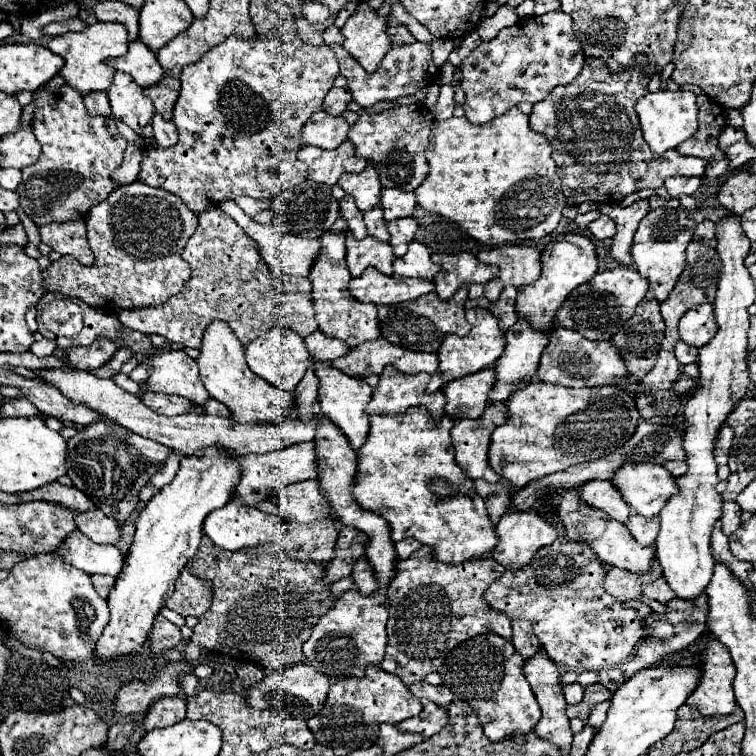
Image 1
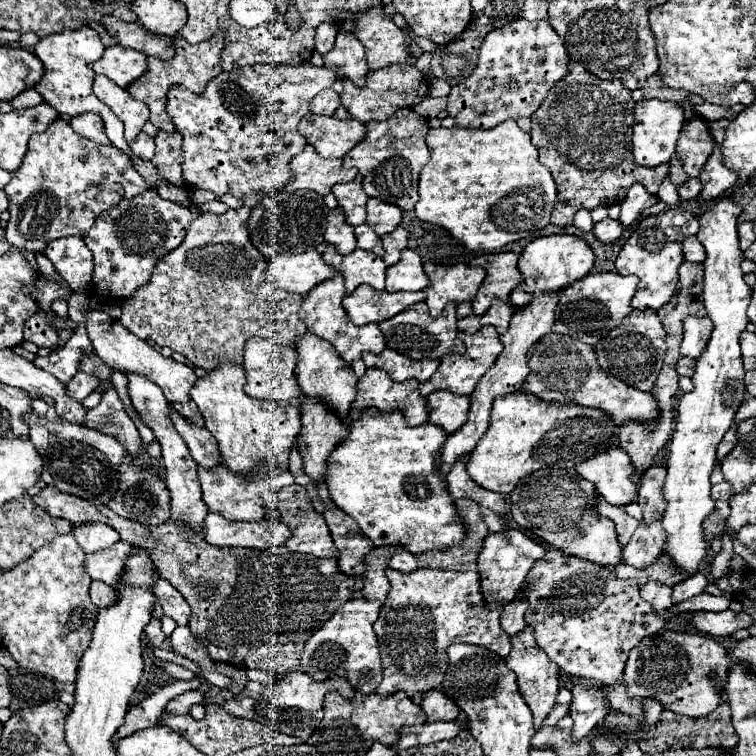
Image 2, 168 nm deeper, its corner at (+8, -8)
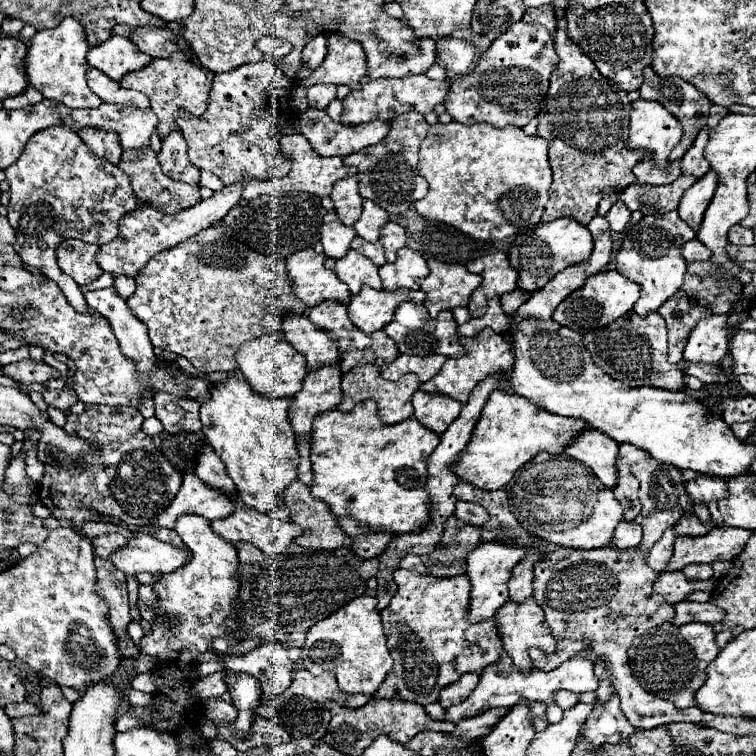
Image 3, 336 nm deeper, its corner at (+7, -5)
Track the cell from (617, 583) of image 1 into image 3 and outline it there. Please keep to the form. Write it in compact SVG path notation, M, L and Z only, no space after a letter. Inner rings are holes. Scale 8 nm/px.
M714 527L702 537L676 537L674 555L664 571L682 571L686 565L734 561L752 533L732 527Z

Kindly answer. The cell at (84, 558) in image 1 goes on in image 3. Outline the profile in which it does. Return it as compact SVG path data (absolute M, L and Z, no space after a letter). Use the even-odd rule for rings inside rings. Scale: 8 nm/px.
M136 533L128 539L128 545L110 553L108 561L126 575L150 573L160 577L162 573L172 573L188 561L188 551L180 551L174 545L162 543L156 537Z

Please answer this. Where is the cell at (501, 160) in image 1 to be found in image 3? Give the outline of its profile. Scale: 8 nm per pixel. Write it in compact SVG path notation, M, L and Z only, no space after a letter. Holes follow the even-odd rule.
M436 123L420 147L420 173L428 181L428 195L414 207L422 217L444 221L480 241L536 227L552 183L546 151L548 143L542 137L526 135L514 125L498 129L488 123Z

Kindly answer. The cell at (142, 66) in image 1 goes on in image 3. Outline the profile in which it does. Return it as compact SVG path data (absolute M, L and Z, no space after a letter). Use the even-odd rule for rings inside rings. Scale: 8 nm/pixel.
M112 35L108 41L100 45L94 45L88 51L86 59L92 67L100 69L114 81L120 81L126 73L144 69L148 61L152 61L152 57L136 49L136 45L132 45L130 39L118 35Z

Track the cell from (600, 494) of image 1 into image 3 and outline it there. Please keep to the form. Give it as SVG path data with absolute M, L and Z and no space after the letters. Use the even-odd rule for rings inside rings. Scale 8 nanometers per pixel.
M622 519L616 525L614 537L612 537L614 547L632 549L632 547L638 547L640 541L642 541L642 525L638 525L636 521L626 521L626 519Z

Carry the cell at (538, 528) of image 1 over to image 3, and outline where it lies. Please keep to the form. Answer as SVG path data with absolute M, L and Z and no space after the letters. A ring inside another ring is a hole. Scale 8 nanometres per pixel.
M488 541L488 543L480 543L470 555L468 555L468 579L472 585L470 591L470 621L484 621L494 617L494 613L504 605L504 601L508 601L508 579L512 575L512 569L526 557L526 549L524 547L514 547L514 545L506 545L502 541Z

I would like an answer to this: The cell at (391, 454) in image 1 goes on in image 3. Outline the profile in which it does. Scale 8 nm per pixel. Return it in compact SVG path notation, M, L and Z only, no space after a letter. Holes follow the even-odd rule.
M372 399L362 401L350 413L322 413L314 421L310 459L314 471L312 495L328 503L334 515L348 515L366 523L372 531L416 533L428 527L430 521L430 495L426 491L426 459L438 447L440 435L420 425L416 419L406 419L396 425L386 425L378 417L378 407Z

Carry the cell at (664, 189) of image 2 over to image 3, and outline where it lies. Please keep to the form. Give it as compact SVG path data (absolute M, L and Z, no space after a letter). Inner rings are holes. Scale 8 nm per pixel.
M646 99L632 103L630 133L626 143L630 151L650 151L654 155L654 163L662 169L668 169L668 155L678 145L680 137L680 121L662 103Z

